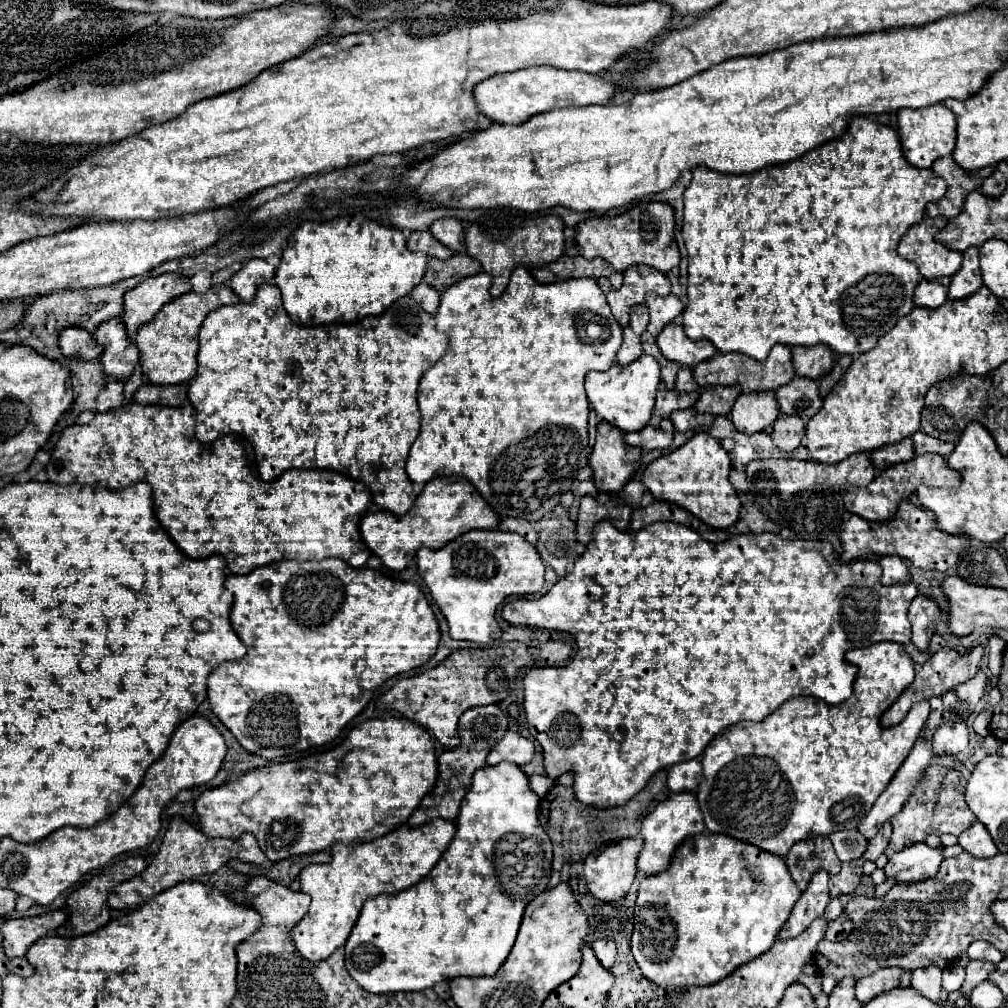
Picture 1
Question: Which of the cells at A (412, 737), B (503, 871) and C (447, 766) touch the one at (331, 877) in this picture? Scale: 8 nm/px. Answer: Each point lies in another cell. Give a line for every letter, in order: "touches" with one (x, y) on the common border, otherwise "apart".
A: touches (368, 840)
B: touches (402, 890)
C: touches (429, 821)

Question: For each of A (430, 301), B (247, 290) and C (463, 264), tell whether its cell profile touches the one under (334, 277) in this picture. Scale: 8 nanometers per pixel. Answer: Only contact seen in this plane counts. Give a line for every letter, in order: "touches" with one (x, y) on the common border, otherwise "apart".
A: touches (414, 286)
B: touches (274, 276)
C: touches (425, 269)

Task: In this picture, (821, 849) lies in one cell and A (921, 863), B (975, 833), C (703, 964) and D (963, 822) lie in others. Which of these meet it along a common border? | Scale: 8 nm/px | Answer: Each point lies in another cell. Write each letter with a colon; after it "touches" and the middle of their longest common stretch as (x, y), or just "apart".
A: apart
B: apart
C: touches (790, 875)
D: apart

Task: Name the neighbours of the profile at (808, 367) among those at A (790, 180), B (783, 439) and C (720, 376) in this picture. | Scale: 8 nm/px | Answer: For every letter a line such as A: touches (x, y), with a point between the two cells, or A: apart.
A: touches (817, 344)
B: apart
C: touches (792, 362)

